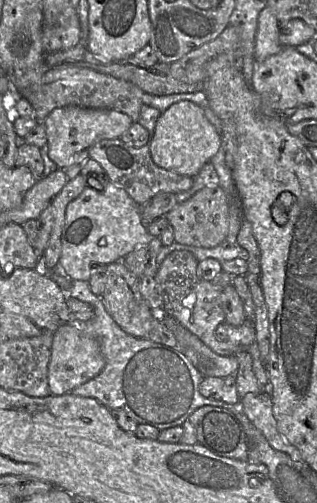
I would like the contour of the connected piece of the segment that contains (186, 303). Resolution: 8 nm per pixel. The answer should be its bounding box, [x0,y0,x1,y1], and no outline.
[155,250,261,399]

